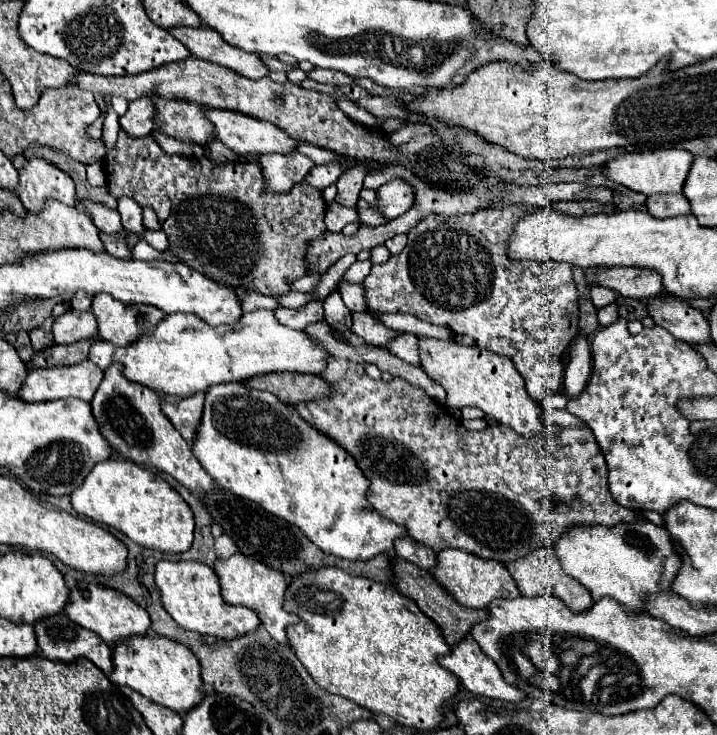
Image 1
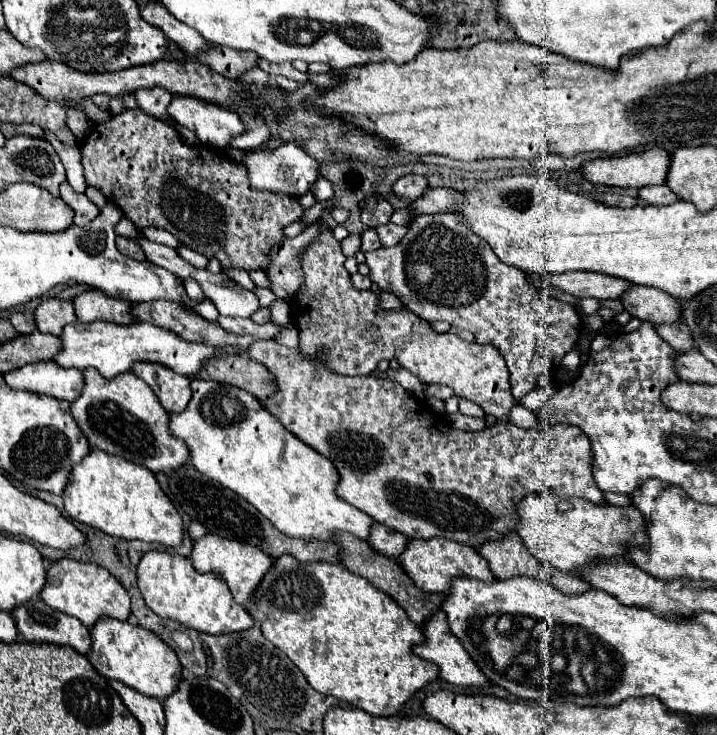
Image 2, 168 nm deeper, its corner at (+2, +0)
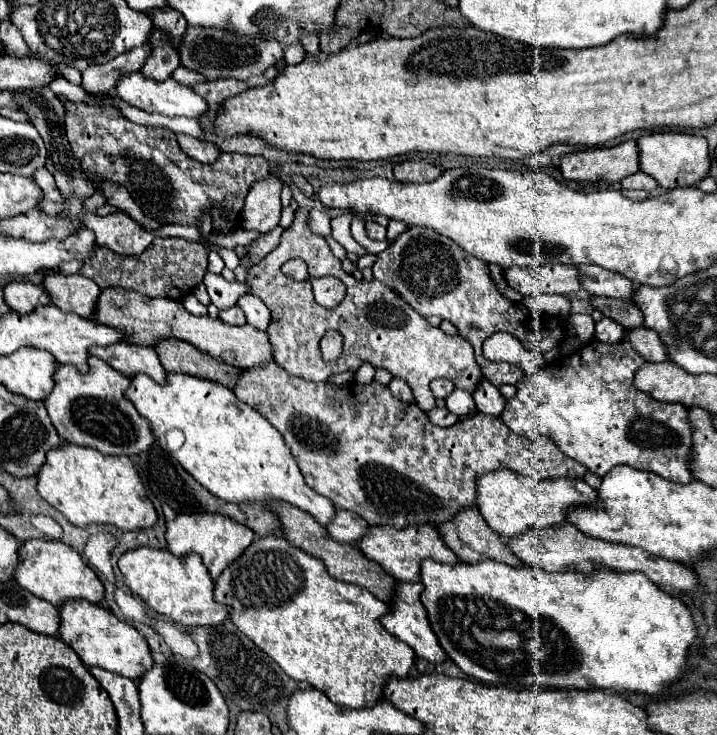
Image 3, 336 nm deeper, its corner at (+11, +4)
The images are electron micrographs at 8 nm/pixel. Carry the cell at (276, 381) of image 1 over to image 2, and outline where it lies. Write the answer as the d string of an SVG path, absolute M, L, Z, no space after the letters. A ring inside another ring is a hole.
M249 354L217 356L201 370L201 378L237 386L251 392L261 402L277 392L277 382L273 382L273 374L265 368L265 364L251 360Z

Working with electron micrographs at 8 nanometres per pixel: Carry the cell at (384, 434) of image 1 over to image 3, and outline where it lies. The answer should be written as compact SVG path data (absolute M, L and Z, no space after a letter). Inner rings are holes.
M276 362L244 370L232 392L262 414L284 438L306 484L318 494L332 500L336 508L360 512L368 524L392 524L406 528L410 524L438 526L452 520L462 508L476 506L476 478L484 472L510 468L532 478L582 478L586 468L564 456L548 438L526 438L514 434L498 416L476 412L462 418L450 428L434 426L428 416L416 406L396 400L388 386L370 382L368 386L346 384L332 388L326 382L308 382L288 374Z

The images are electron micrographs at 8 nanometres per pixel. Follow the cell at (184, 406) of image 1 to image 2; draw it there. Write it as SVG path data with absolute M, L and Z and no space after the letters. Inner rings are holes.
M135 364L135 374L147 382L157 394L161 406L169 412L183 412L193 396L191 380L185 376L177 376L169 372L169 368L161 364Z

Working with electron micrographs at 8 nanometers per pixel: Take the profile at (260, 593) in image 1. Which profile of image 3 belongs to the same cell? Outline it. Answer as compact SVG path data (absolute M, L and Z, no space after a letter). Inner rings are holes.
M212 512L178 514L172 522L166 522L168 550L176 556L196 552L202 558L212 580L216 580L220 576L220 572L252 544L252 540L254 540L254 532L250 528L236 524L236 520L228 520L228 516L216 516Z

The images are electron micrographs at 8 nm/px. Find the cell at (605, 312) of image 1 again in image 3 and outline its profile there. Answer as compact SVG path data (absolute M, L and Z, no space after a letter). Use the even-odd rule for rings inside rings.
M572 314L572 316L570 316L570 322L574 324L576 336L578 336L578 340L580 340L582 344L592 342L592 338L594 338L594 320L592 320L592 316Z

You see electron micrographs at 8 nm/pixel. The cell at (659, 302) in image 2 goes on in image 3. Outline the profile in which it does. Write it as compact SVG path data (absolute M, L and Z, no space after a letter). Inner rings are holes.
M576 266L580 272L582 288L588 290L592 296L606 296L606 298L622 298L630 300L634 294L634 284L620 276L618 272L610 272L600 266Z

